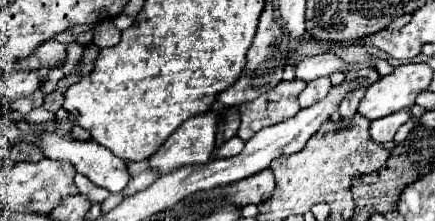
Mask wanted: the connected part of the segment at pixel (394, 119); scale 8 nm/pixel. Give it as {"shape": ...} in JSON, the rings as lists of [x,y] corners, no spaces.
{"shape":[[[409,105],[409,107],[405,107],[405,109],[397,111],[397,113],[391,113],[391,115],[387,115],[387,117],[381,117],[381,119],[371,121],[371,125],[369,125],[369,135],[371,135],[377,143],[393,141],[397,129],[411,119],[411,107],[413,107],[413,105]]]}

